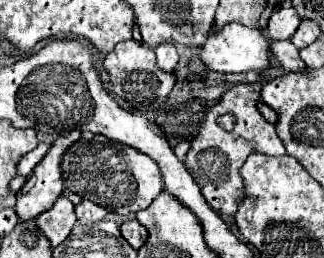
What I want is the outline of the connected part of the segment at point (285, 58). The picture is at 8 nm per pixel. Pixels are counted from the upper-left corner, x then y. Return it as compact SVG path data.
M271 40L269 42L269 52L283 66L285 72L289 72L289 70L295 72L295 70L305 68L305 64L301 64L299 50L289 40Z

